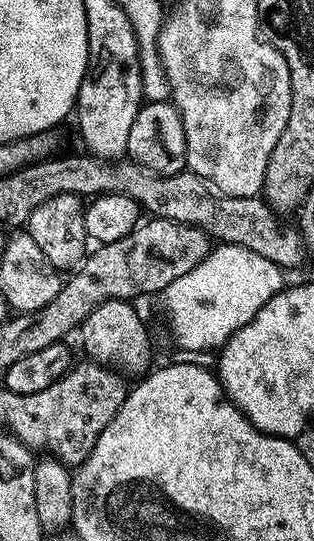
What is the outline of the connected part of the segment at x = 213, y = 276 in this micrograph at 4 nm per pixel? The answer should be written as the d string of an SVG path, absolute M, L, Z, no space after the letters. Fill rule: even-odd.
M218 243L200 265L188 269L188 273L176 277L176 281L166 287L166 319L170 322L170 335L175 345L186 351L213 352L221 348L235 332L248 325L264 305L268 305L270 298L283 290L282 275L283 268L268 261L268 257L260 257L260 253L252 253L247 247L235 243Z

